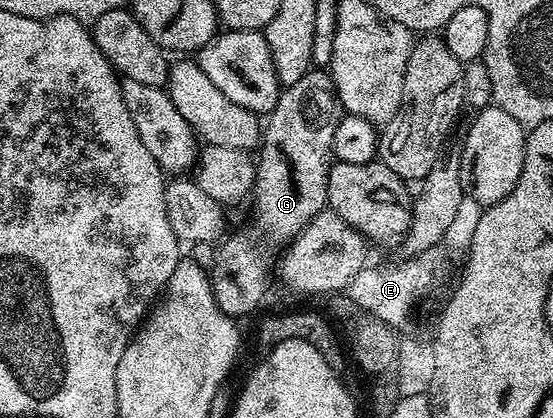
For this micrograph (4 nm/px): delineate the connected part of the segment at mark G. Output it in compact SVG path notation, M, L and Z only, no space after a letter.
M327 70L309 71L305 74L305 78L301 78L301 82L293 82L293 86L283 88L275 108L266 114L265 123L261 128L261 143L257 149L255 165L255 187L253 189L254 200L256 199L255 229L243 228L240 232L233 233L231 237L228 235L218 245L215 261L209 269L211 293L217 306L227 316L232 318L247 316L266 298L267 283L270 282L271 276L273 280L273 269L277 264L276 253L267 251L270 248L280 247L279 249L282 249L290 244L318 212L328 207L329 170L335 150L333 134L337 134L340 119L339 95L335 93L335 84L331 80L330 71Z

